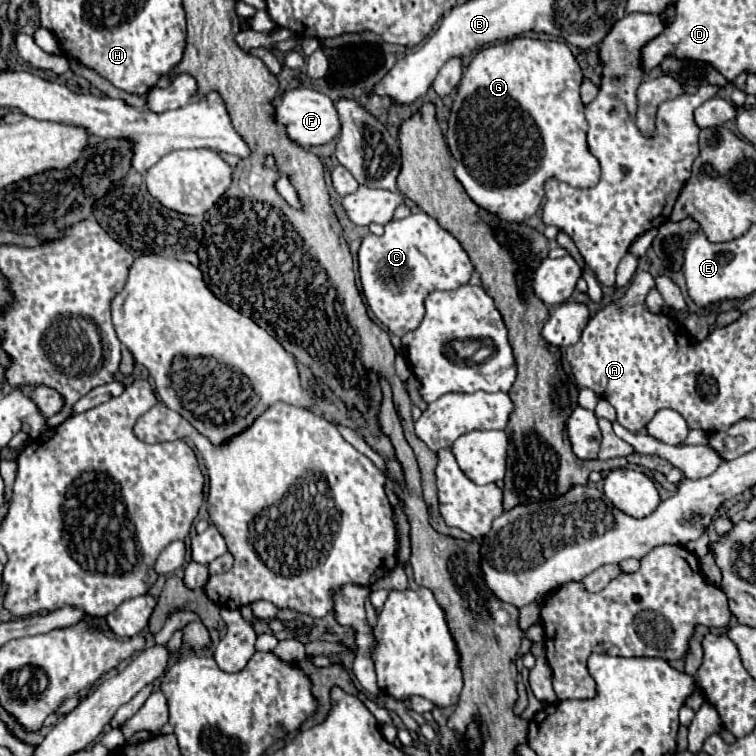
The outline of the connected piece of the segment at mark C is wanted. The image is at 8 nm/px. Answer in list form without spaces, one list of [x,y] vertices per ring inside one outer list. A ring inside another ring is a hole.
[[[424,212],[388,222],[382,236],[368,234],[358,250],[360,280],[374,316],[396,336],[418,328],[424,318],[424,298],[434,290],[454,290],[470,280],[472,262],[460,242]]]

